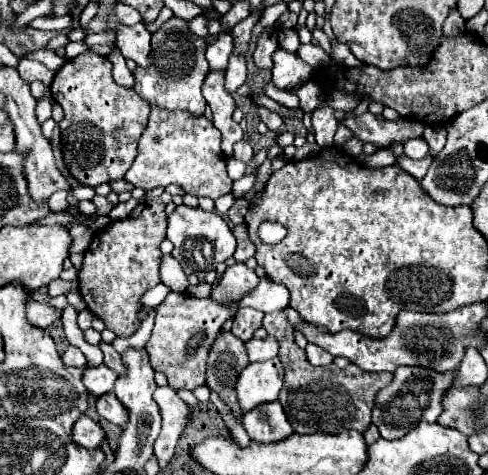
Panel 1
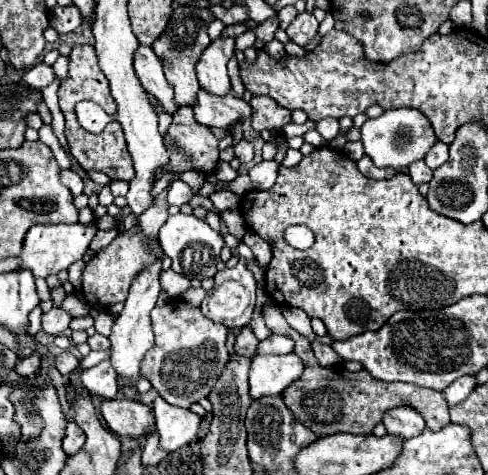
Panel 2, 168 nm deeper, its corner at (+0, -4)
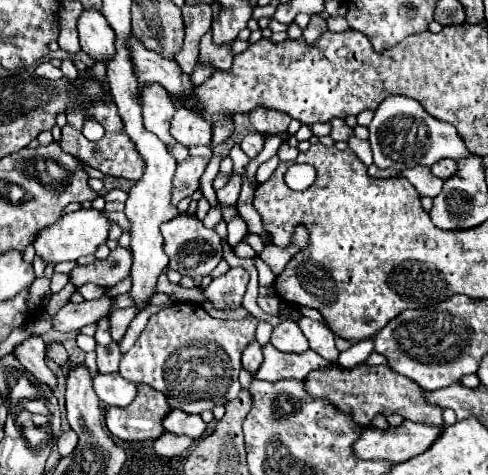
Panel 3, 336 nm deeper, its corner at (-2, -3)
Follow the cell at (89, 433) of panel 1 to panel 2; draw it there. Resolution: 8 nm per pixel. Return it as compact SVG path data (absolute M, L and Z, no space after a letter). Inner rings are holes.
M70 421L70 423L66 425L66 435L64 435L64 439L62 439L64 453L66 453L66 455L72 455L72 453L80 451L82 445L84 445L84 433L82 433L82 429L80 429L74 421Z

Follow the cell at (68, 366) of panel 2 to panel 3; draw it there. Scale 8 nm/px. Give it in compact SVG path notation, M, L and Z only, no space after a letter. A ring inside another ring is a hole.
M58 342L48 344L48 348L46 348L46 356L52 358L58 366L66 366L66 364L68 364L68 352L66 352L64 346L58 344Z

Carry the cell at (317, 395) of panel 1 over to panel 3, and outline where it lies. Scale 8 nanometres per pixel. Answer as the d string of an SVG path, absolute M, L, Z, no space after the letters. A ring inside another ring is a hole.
M334 364L328 368L312 370L306 376L304 384L306 384L306 392L312 398L326 398L330 404L338 406L338 410L348 414L354 424L358 422L358 426L368 426L378 414L384 414L384 416L402 414L406 420L412 420L412 422L444 426L440 406L430 404L422 394L424 390L416 382L410 382L410 378L402 378L400 374L394 374L388 366L358 364L356 368L346 370Z

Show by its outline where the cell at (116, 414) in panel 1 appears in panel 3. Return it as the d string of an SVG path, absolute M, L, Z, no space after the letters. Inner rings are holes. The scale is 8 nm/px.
M138 384L138 394L126 408L106 408L106 426L120 440L156 440L164 428L162 418L170 406L162 394L146 384Z

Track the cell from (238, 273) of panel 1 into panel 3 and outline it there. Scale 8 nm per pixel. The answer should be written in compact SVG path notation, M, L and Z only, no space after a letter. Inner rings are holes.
M230 268L224 276L218 276L212 280L212 284L204 290L206 298L214 304L214 308L220 308L220 296L224 298L224 294L232 296L232 304L240 304L244 294L246 294L246 286L248 286L250 274L244 268Z

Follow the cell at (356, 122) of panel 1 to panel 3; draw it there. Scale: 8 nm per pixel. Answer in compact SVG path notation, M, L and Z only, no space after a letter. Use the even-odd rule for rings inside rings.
M406 96L386 98L378 106L368 130L370 130L368 142L374 152L374 164L382 170L392 168L392 170L402 172L416 164L432 166L434 162L442 158L458 160L458 158L464 158L464 154L468 154L454 126L432 118L414 98L406 98Z

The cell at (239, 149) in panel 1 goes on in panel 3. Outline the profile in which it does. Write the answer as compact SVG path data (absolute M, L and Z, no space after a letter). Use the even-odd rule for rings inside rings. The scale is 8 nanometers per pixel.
M258 132L246 134L246 136L242 138L240 146L242 146L242 150L244 150L244 154L246 154L248 158L256 158L256 156L260 154L262 146L264 146L264 136L258 134Z

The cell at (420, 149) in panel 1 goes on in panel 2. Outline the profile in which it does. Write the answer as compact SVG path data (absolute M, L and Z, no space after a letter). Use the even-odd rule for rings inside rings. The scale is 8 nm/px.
M416 161L408 167L408 175L414 181L414 185L422 185L432 179L432 169L424 161Z

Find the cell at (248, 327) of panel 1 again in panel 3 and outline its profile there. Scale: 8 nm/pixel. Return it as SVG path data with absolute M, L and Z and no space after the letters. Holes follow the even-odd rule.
M254 340L242 352L242 366L254 374L260 364L262 364L262 344Z

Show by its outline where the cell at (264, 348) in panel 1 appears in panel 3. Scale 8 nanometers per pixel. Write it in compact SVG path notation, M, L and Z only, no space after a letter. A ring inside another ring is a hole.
M280 316L280 324L272 332L270 344L274 344L280 352L306 352L308 350L308 340L304 338L302 330L298 328L296 322Z

